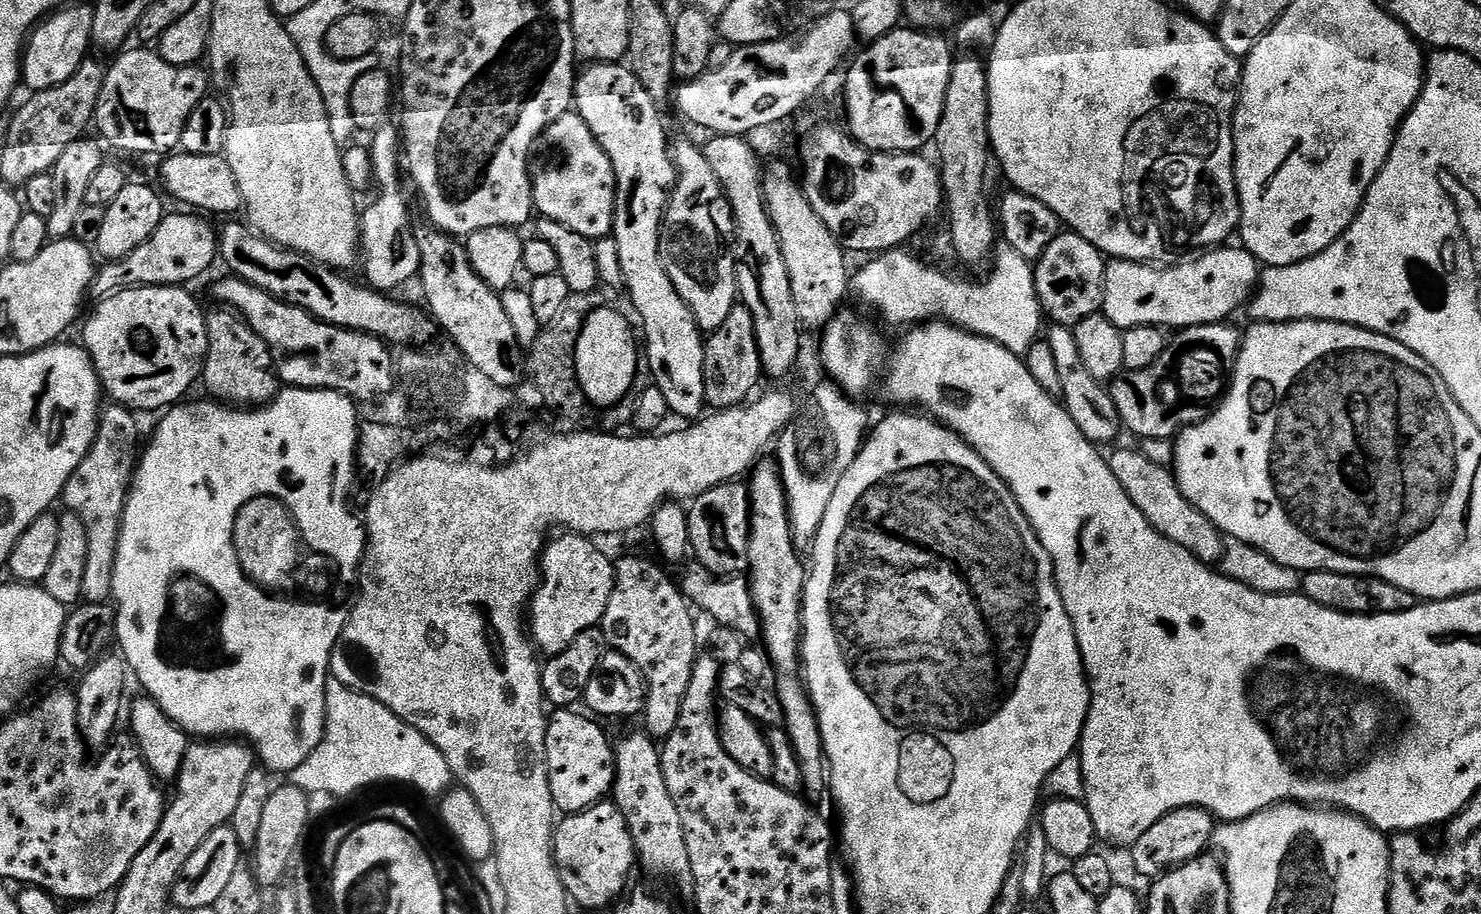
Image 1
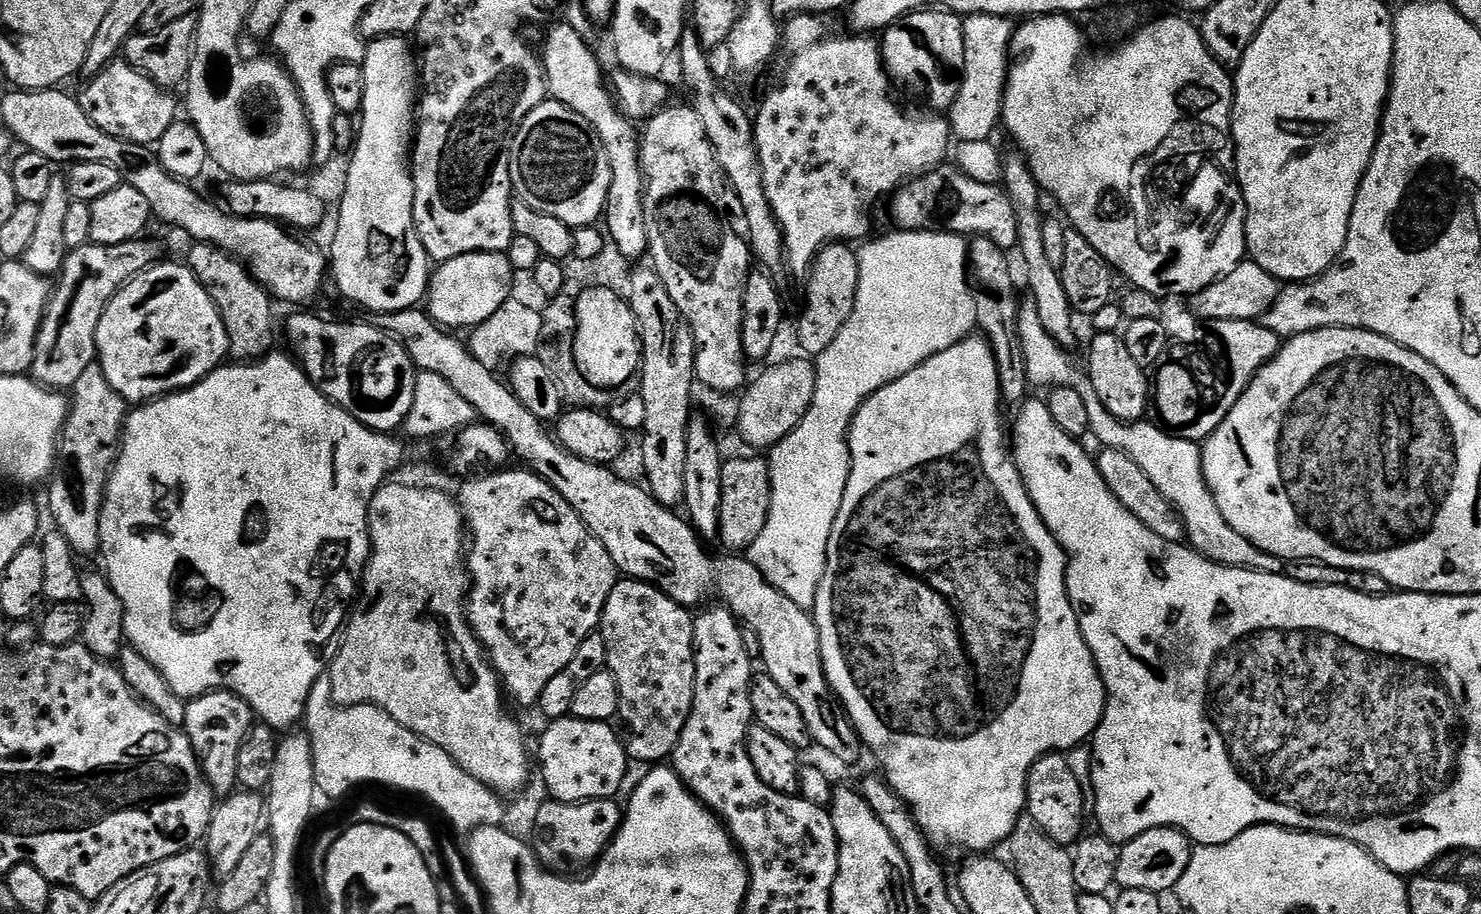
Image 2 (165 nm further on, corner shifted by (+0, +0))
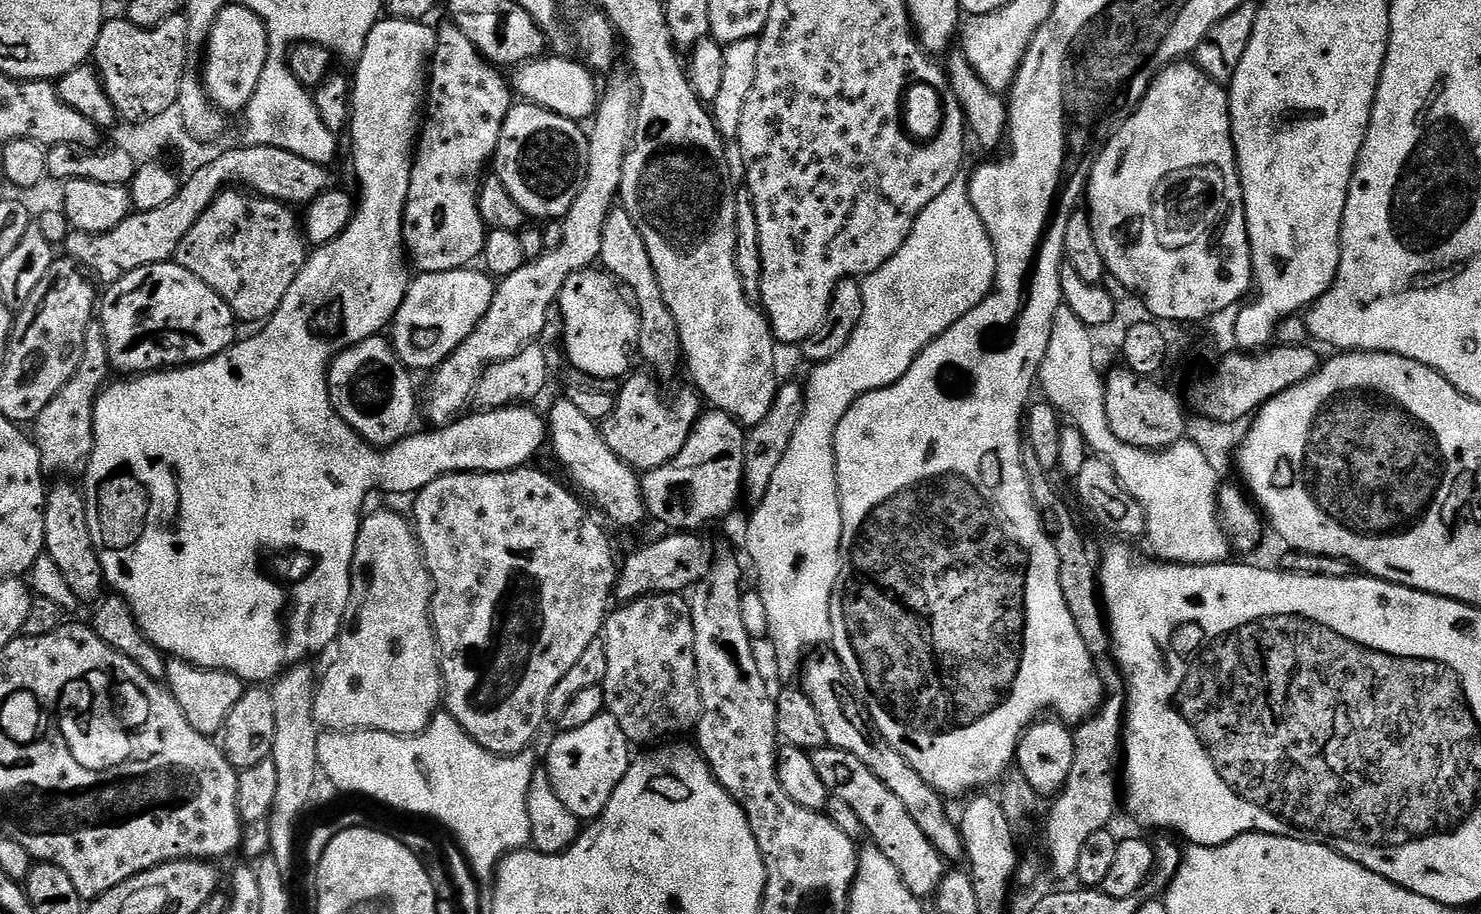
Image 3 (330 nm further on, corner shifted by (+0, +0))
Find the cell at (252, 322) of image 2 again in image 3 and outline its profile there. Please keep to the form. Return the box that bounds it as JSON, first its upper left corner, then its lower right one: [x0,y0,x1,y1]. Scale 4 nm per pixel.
[174,190,310,325]

